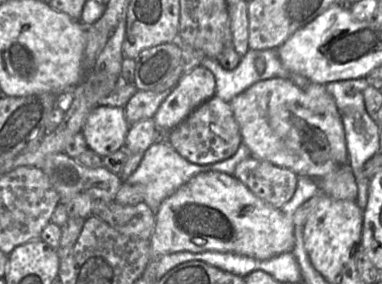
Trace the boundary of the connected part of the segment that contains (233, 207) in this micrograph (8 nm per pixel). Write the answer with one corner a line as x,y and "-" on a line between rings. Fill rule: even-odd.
218,171
199,173
167,197
155,212
155,226
150,238
151,260
179,251
232,252
259,260
267,260
282,253
291,252
295,244
295,227
304,226
309,215
325,195
322,190
318,190
293,215
286,215
280,208
275,208
254,195
233,175

